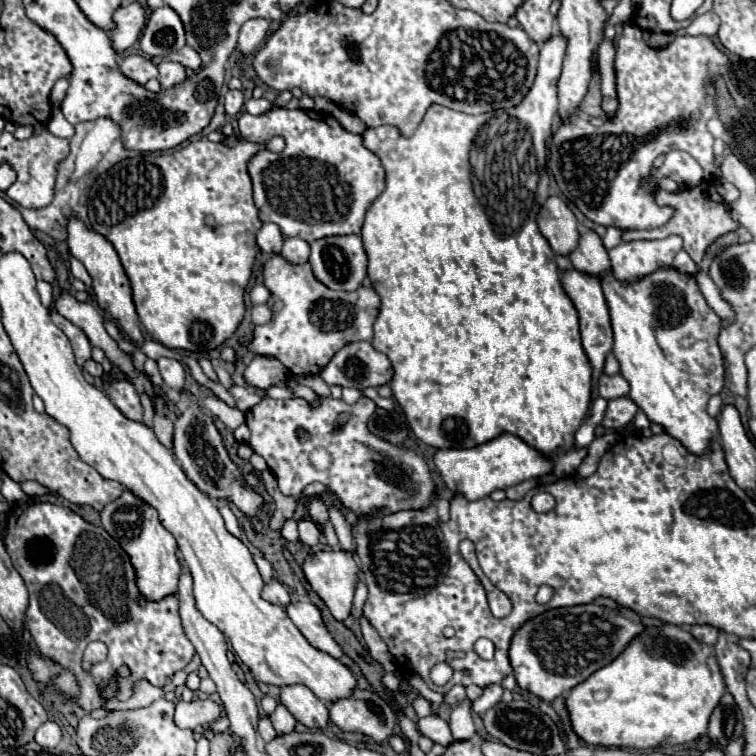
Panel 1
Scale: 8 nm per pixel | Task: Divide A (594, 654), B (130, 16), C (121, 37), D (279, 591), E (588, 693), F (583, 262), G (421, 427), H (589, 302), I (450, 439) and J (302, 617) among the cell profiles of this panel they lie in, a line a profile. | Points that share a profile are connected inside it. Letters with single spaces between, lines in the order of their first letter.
A
B C
D
E
F
G I
H
J

